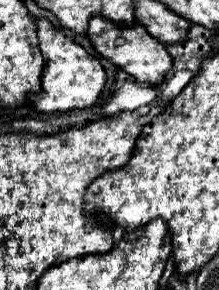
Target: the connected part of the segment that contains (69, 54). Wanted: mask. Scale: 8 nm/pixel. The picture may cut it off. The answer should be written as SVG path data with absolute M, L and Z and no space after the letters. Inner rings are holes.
M37 19L37 37L39 37L39 49L43 53L45 65L41 73L41 93L31 95L31 103L43 111L43 113L53 113L53 111L69 111L69 109L87 109L95 105L101 89L105 87L105 71L93 55L89 55L79 43L75 43L69 35L63 31L55 29L51 21L47 19Z

